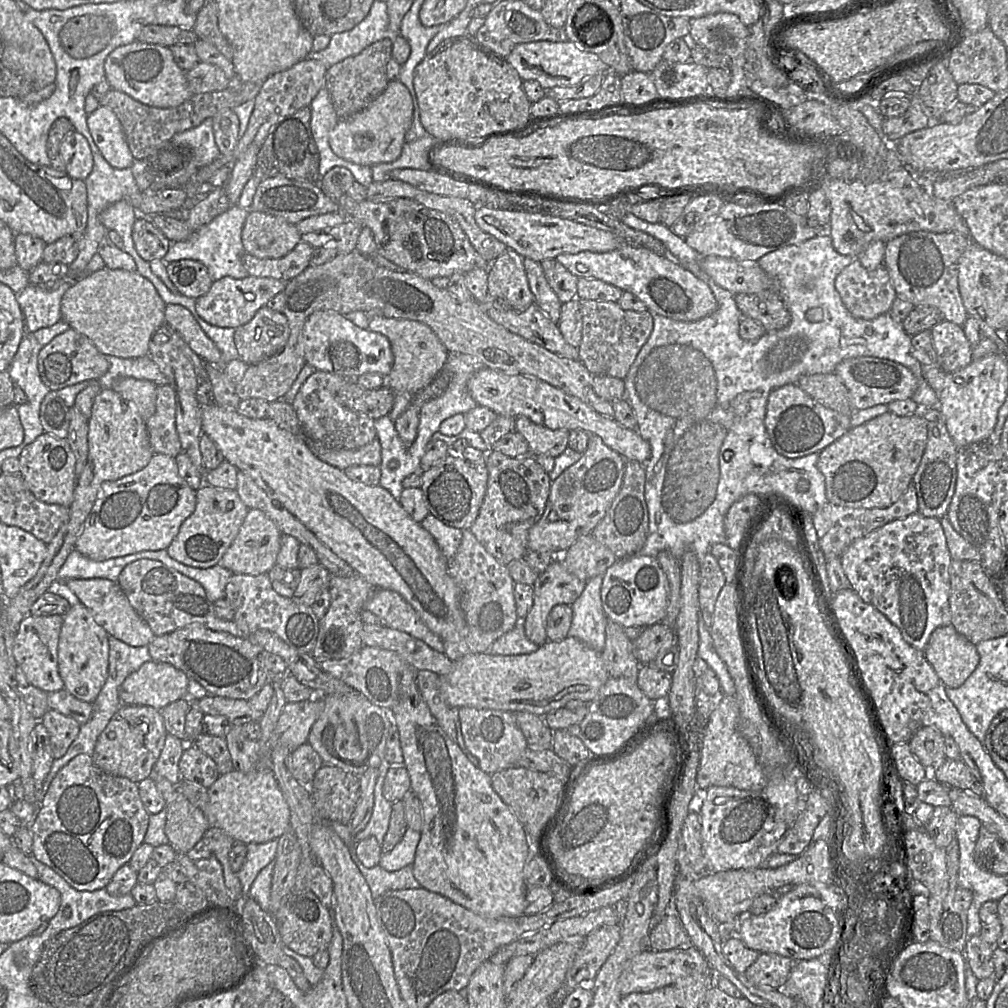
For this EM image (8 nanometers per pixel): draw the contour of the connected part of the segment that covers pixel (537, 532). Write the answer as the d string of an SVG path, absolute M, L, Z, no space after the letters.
M589 434L588 446L581 458L552 481L544 513L528 532L528 551L547 551L554 556L561 556L580 536L591 534L621 488L625 461L620 454L606 446L599 436Z

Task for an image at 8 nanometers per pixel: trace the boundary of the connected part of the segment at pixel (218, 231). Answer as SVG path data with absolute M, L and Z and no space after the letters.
M232 205L222 214L216 216L211 222L204 224L191 235L178 242L172 242L168 252L161 259L166 264L181 259L192 259L204 264L210 277L219 280L223 277L242 279L248 275L242 256L246 253L242 244L241 234L246 217L251 209L242 209L238 205Z

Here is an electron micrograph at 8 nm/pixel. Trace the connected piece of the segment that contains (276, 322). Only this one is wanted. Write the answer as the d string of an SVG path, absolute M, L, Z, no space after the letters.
M263 306L249 322L235 328L234 343L240 360L252 365L280 353L289 336L286 316Z

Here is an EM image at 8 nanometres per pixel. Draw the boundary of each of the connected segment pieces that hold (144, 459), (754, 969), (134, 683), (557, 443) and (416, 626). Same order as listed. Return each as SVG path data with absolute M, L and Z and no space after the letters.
M102 388L94 399L91 416L88 419L88 457L86 465L77 477L74 497L69 508L69 519L47 544L47 555L37 574L28 581L18 594L6 602L8 621L16 632L21 621L29 614L35 601L48 591L57 580L58 572L68 556L75 549L84 522L97 499L104 482L116 481L145 468L154 455L151 448L146 423L136 407L124 400L112 389Z
M760 953L744 974L758 988L773 991L786 983L794 963L795 960L778 954Z
M150 660L125 679L119 688L119 697L122 704L149 706L161 710L179 699L187 700L188 683L189 678L184 672L170 664Z
M523 416L516 418L514 431L525 438L532 456L547 455L556 458L568 447L568 430L551 430Z
M375 588L365 604L365 609L375 614L382 624L409 634L444 653L443 642L420 619L412 606L393 590Z

